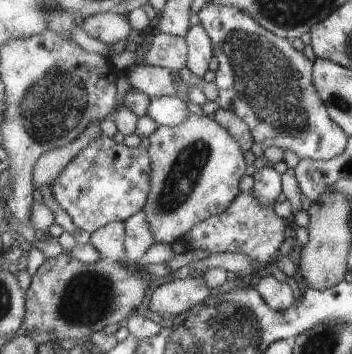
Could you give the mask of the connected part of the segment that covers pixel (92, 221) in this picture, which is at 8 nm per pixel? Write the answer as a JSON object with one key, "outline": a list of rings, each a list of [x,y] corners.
{"outline":[[[100,134],[94,138],[55,179],[51,191],[71,221],[93,234],[112,222],[124,222],[142,212],[151,190],[149,150],[130,148]]]}

